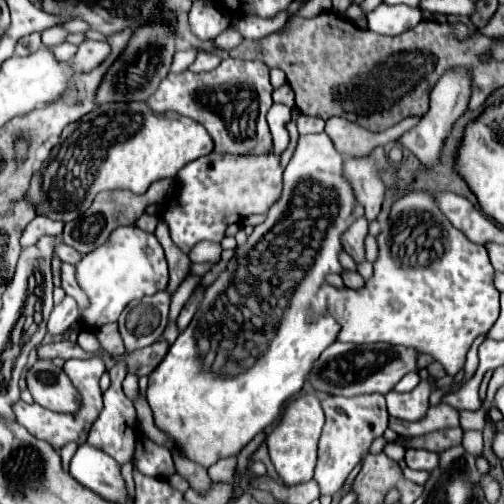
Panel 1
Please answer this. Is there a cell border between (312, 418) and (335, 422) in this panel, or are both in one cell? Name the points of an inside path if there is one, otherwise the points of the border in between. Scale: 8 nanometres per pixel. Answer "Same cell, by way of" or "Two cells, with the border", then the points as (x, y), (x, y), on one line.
Two cells, with the border (313, 478), (314, 471), (317, 465), (318, 443), (325, 425), (325, 413), (322, 409), (321, 404), (322, 397)

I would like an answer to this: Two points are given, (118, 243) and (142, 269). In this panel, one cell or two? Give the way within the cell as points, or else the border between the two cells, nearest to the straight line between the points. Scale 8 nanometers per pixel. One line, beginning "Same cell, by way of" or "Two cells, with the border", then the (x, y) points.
Same cell, by way of (127, 254)

